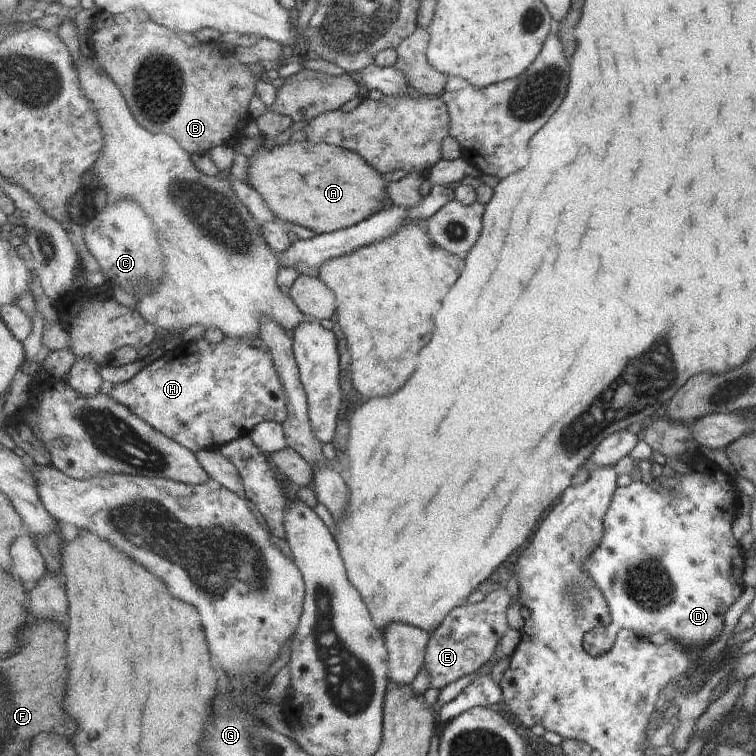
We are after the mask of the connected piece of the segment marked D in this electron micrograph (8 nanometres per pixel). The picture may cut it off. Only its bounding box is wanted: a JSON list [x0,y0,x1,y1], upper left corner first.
[587,452,748,656]

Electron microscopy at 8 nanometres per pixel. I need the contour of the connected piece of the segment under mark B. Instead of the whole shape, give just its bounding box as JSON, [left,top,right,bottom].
[87,9,258,155]

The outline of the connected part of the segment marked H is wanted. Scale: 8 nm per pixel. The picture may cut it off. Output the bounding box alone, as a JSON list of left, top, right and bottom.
[110,336,290,452]

